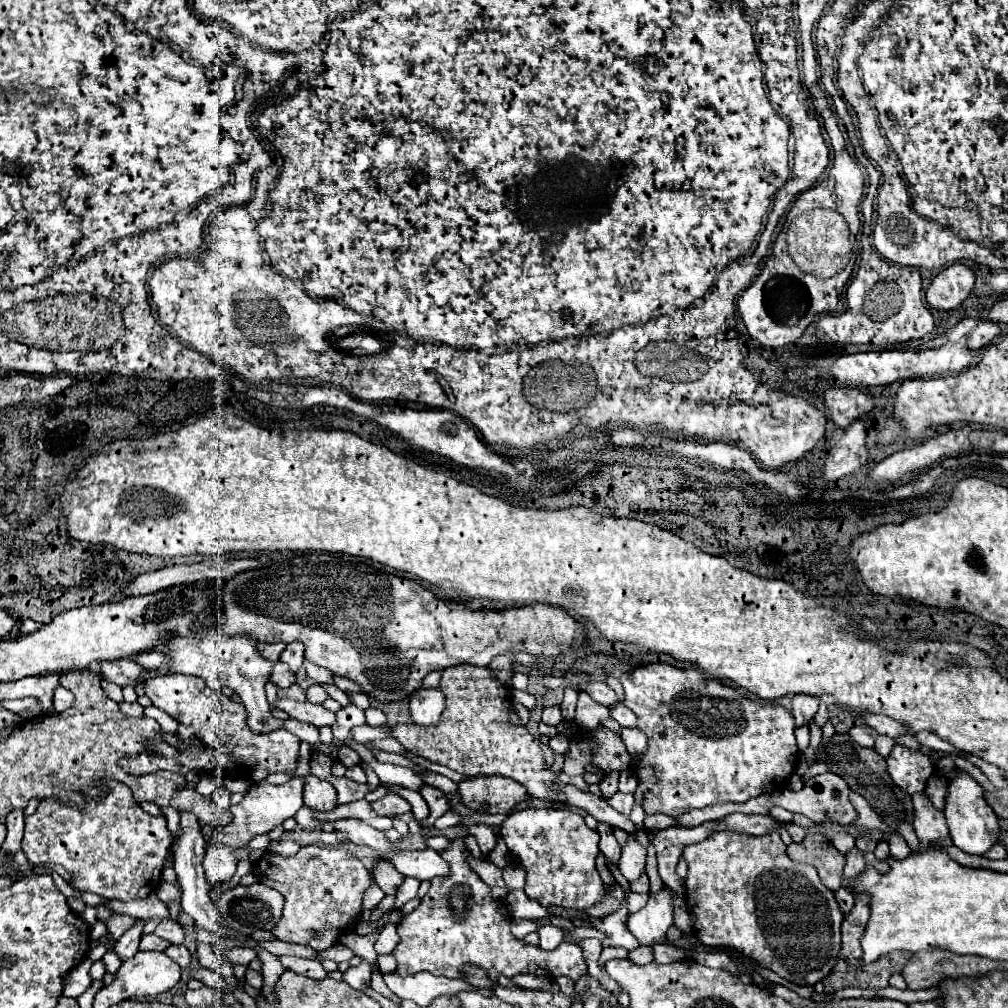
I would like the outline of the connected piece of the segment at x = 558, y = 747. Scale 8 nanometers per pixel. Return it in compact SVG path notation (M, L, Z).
M558 734L558 736L550 738L548 744L550 744L550 748L552 748L554 752L558 752L558 754L566 754L568 748L570 748L570 738L564 736L564 734Z

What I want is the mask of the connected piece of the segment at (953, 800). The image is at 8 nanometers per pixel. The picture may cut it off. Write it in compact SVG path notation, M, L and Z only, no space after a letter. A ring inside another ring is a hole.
M958 774L950 782L948 796L946 796L946 806L944 806L946 822L950 828L950 838L952 842L964 850L966 854L986 854L998 840L1000 840L1000 826L998 826L998 816L994 810L986 804L984 800L984 790L978 782L974 782L968 774Z

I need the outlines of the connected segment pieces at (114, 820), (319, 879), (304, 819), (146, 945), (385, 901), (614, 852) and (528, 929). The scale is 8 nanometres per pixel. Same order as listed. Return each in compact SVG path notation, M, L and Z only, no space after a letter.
M116 780L106 782L110 792L98 802L88 804L86 810L76 810L72 806L62 806L56 798L44 800L32 816L26 818L26 830L22 838L22 850L32 866L56 864L62 866L70 874L70 884L84 892L94 892L106 900L142 900L156 892L164 858L168 856L168 848L172 842L172 834L166 828L166 818L156 818L146 814L132 796L132 790L126 784Z
M304 846L290 858L268 852L252 866L252 870L260 882L276 888L286 898L282 918L276 928L272 928L274 938L302 944L312 950L326 950L334 946L350 926L356 926L362 912L364 892L372 884L370 872L364 864L352 852L342 848Z
M302 806L300 812L296 812L294 818L296 818L298 826L302 826L302 828L312 828L312 826L316 826L316 820L314 820L314 816L312 816L312 810L306 808L306 806Z
M146 934L142 936L142 942L140 942L140 950L166 950L170 944L162 938L158 938L156 934Z
M384 896L384 898L382 898L382 902L378 904L378 908L372 912L370 920L372 920L372 922L374 922L374 920L380 920L380 916L382 916L384 912L388 912L388 910L392 910L392 908L394 908L394 902L396 902L396 898L394 898L394 896Z
M598 824L598 834L600 834L600 850L602 850L602 854L616 862L616 860L620 858L620 852L622 852L622 850L620 850L616 838L614 838L612 826L608 826L608 824Z
M514 919L510 928L511 933L518 939L524 939L527 934L538 930L536 919Z

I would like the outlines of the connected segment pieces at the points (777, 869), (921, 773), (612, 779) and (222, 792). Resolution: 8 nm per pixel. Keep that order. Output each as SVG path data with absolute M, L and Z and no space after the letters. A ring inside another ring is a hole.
M728 830L716 832L704 842L684 848L682 856L688 864L686 902L696 918L694 934L704 946L736 948L760 966L770 968L780 978L798 986L814 986L832 972L840 954L840 924L844 914L834 894L820 882L816 868L788 858L780 834L746 836Z
M898 744L892 748L886 764L892 782L910 796L924 792L928 778L934 774L934 762L928 754L922 754L920 750L912 752Z
M614 770L614 772L606 774L602 782L598 782L598 786L602 790L602 796L612 796L612 794L618 792L618 776L620 776L620 772Z
M220 784L220 786L218 786L218 790L214 792L212 800L214 800L220 808L224 808L224 810L228 810L228 808L230 808L230 792L226 790L226 786L224 786L224 784Z

